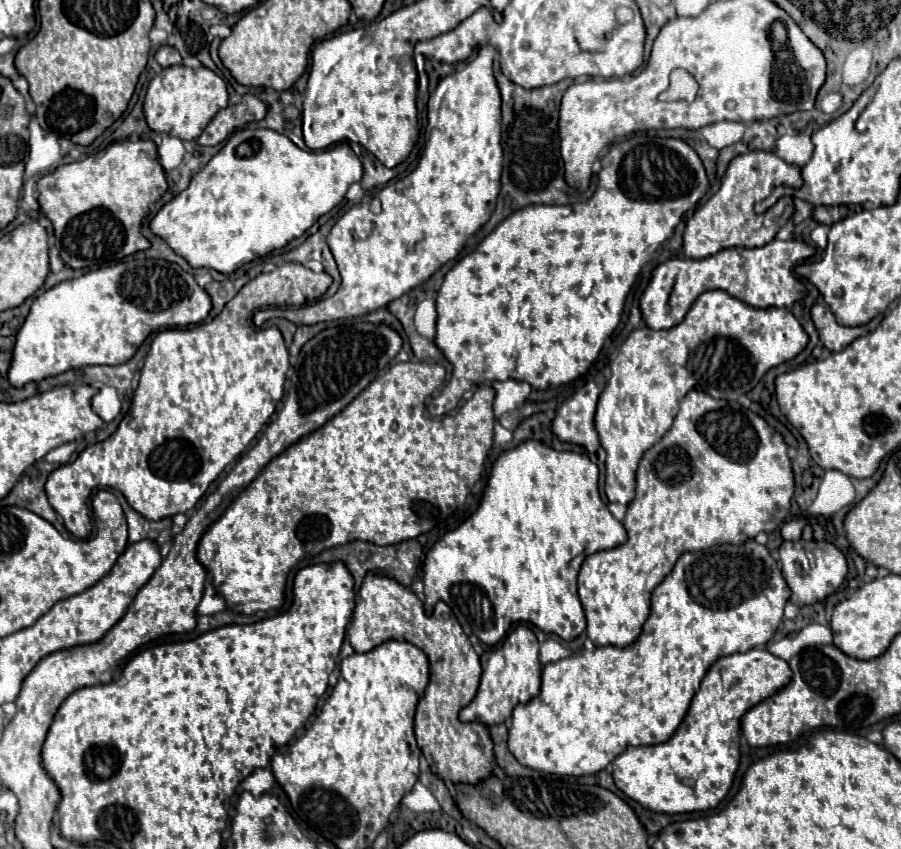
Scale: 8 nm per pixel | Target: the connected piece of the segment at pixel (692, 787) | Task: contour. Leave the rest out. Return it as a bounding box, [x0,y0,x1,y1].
[613,648,789,814]

